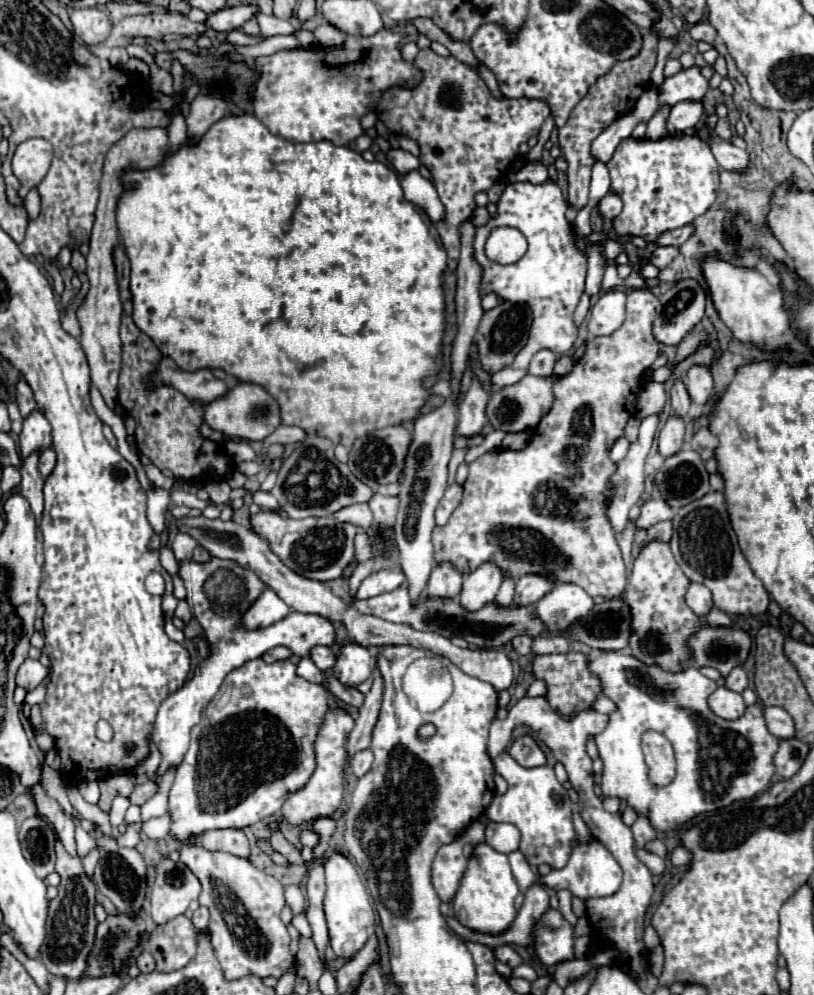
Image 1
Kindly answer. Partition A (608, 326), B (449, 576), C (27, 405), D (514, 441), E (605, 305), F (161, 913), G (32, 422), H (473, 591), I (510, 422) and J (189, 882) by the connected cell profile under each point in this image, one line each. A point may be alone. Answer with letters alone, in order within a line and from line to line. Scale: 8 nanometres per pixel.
A E
B
C
D
F J
G
H
I

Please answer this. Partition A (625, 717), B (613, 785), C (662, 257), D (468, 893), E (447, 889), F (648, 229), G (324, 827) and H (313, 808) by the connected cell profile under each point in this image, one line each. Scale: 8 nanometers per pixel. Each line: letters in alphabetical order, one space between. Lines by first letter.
A B
C
D
E
F
G
H

